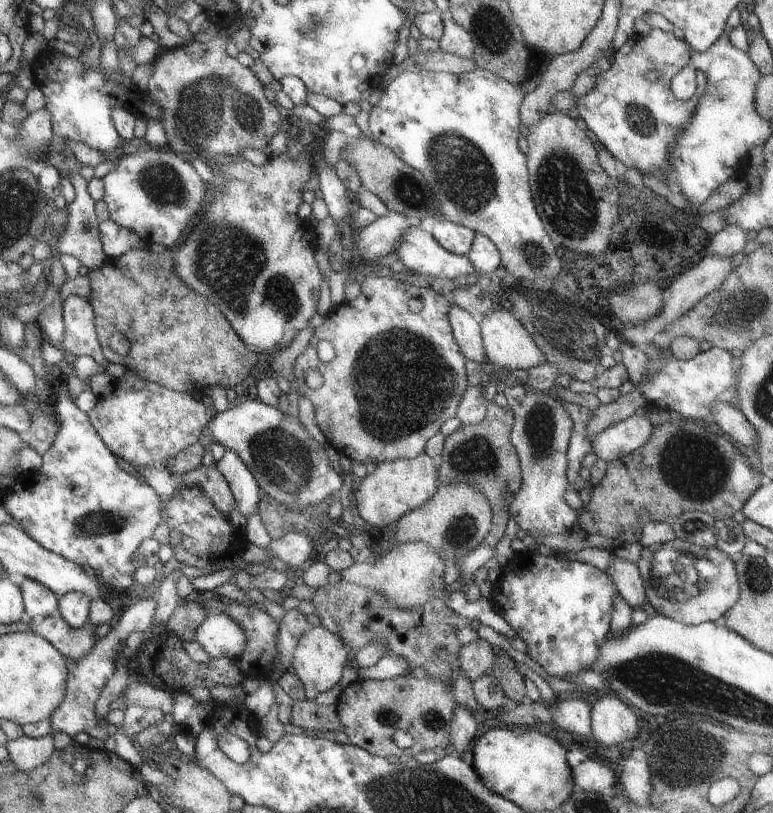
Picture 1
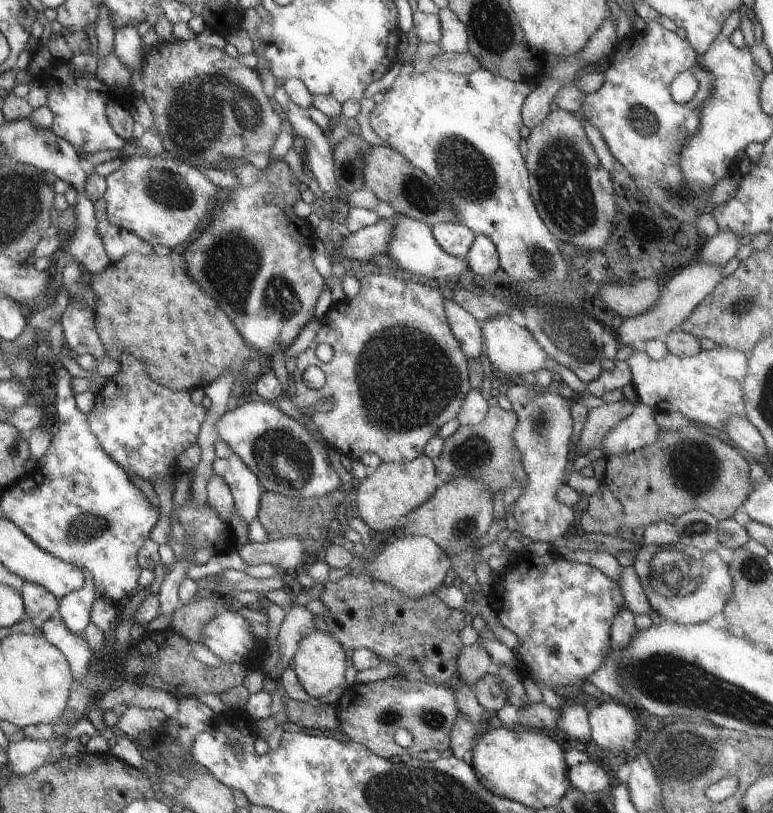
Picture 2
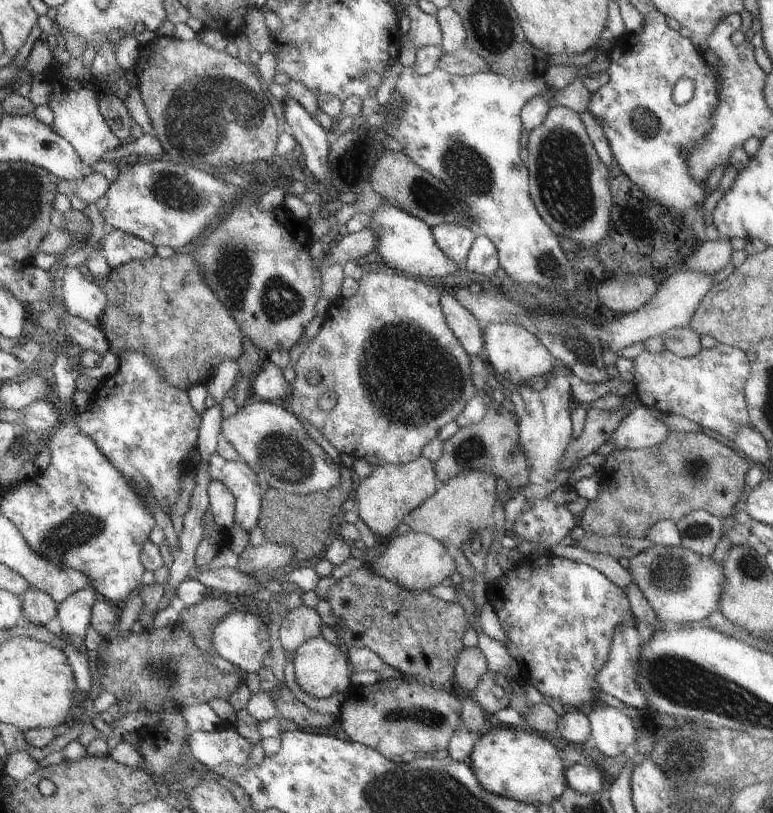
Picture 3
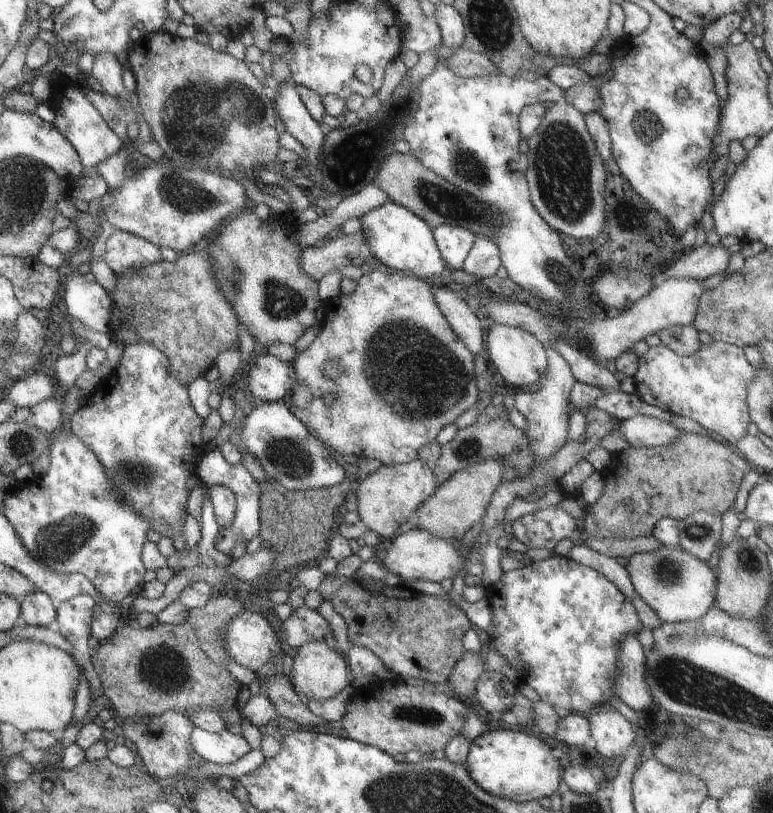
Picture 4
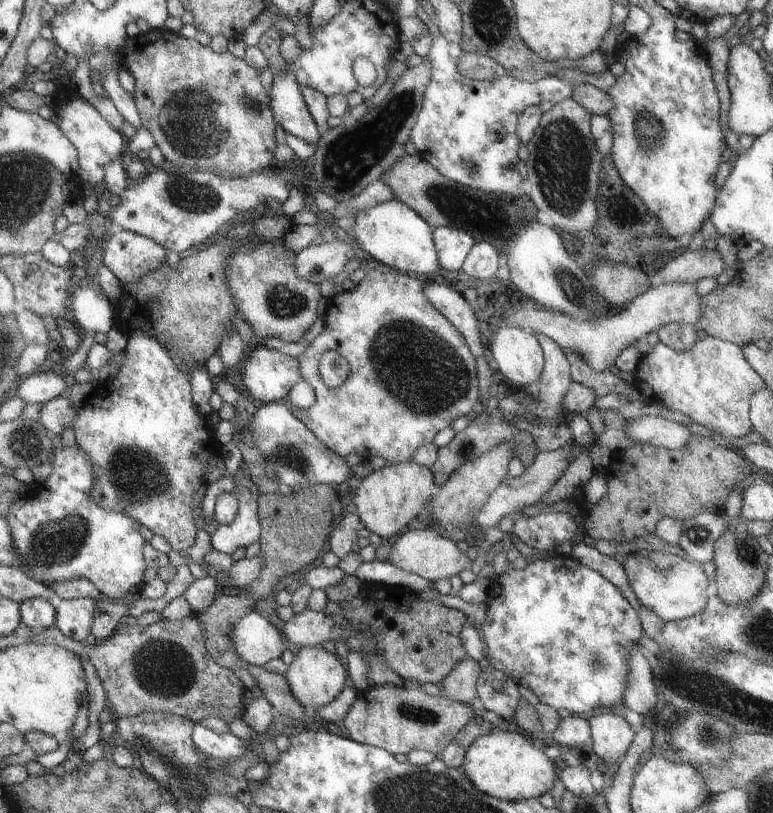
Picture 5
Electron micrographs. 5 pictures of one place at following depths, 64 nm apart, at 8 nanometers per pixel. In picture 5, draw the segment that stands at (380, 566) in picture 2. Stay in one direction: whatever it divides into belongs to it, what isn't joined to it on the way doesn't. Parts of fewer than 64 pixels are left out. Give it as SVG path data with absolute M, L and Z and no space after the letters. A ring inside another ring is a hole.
M425 528L425 530L403 530L397 540L391 544L389 550L389 558L387 562L391 562L393 566L401 568L403 572L409 574L417 574L425 580L429 580L431 584L439 578L451 578L455 574L459 574L461 570L469 570L471 568L471 560L465 556L465 546L451 542L447 536L443 536L437 528Z

